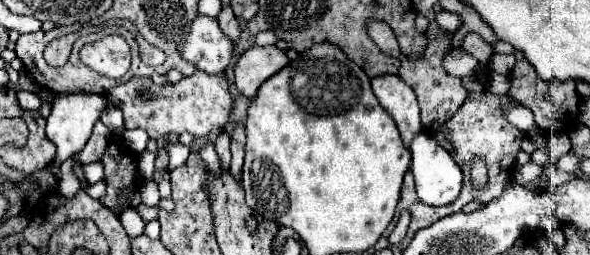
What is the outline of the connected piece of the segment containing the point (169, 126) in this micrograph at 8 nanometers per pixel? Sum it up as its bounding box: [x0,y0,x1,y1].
[110,71,232,139]

